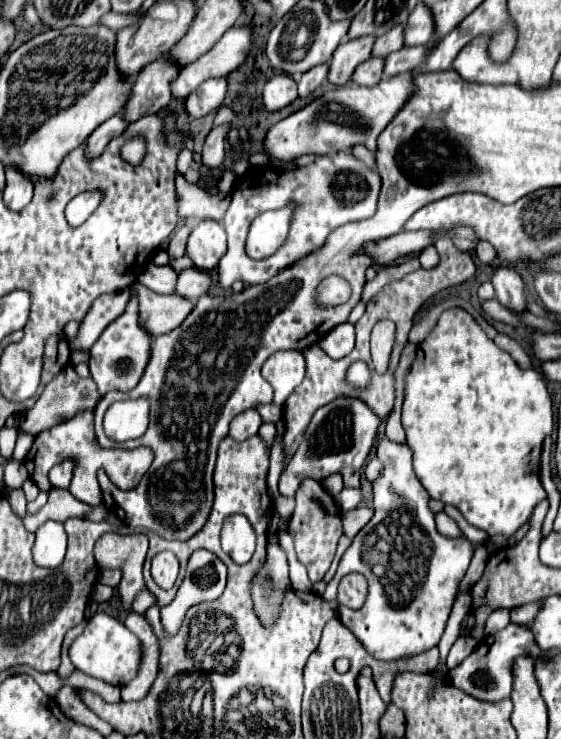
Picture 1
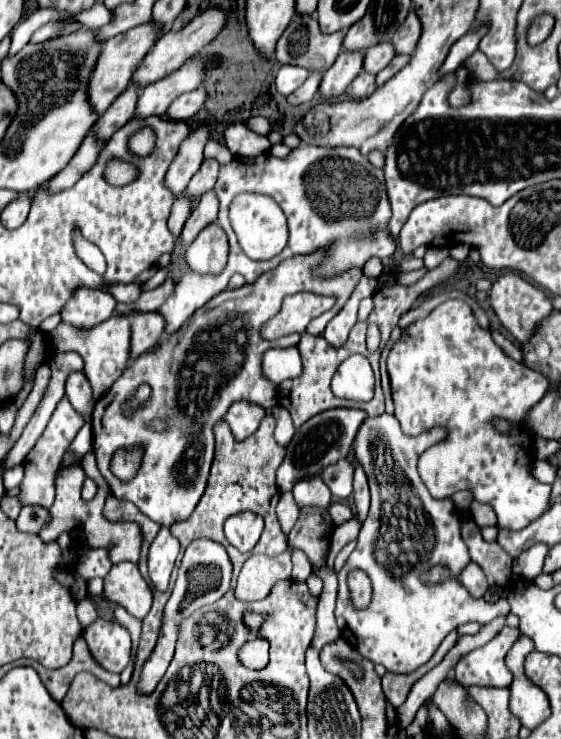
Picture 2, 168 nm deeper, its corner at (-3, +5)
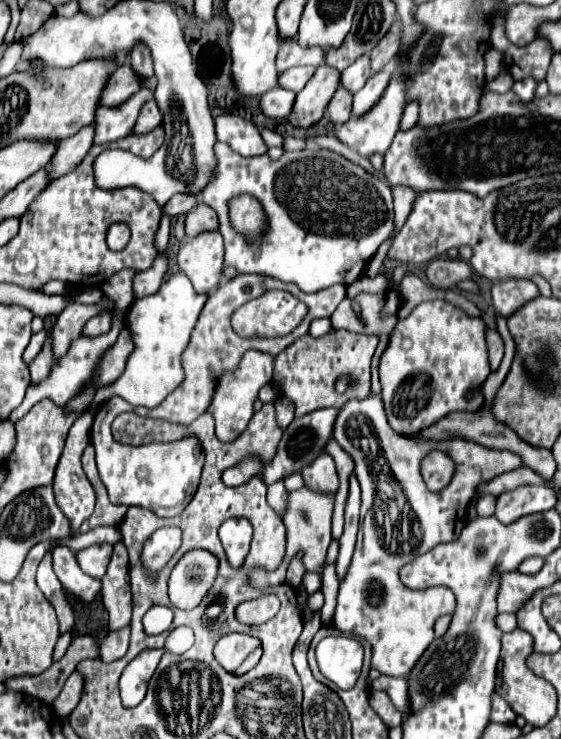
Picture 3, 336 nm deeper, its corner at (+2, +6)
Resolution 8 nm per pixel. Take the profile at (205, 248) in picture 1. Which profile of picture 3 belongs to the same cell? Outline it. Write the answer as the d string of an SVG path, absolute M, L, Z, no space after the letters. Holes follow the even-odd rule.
M207 231L181 245L177 253L179 269L189 277L197 293L211 293L219 287L223 275L223 237L219 231Z

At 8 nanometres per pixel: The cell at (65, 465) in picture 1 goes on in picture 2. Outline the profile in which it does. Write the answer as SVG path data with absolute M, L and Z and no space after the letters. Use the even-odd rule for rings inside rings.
M90 424L82 426L82 430L78 432L78 436L74 438L74 442L70 444L68 450L72 450L72 454L76 454L76 462L80 462L84 458L84 454L88 450L92 450L92 426Z

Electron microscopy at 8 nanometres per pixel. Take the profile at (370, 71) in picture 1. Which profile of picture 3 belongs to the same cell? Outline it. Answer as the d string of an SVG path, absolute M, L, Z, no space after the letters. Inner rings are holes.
M337 89L333 99L327 105L327 115L331 123L345 123L351 117L351 93L347 93L345 89Z

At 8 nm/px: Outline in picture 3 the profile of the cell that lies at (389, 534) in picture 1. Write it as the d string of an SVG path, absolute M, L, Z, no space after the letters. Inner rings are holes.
M367 395L365 399L351 399L347 401L335 419L333 439L353 457L355 461L355 475L361 483L361 543L355 553L351 567L345 575L345 581L339 587L337 597L337 611L333 625L339 627L341 633L353 633L365 637L373 647L373 659L371 667L381 671L383 675L391 677L407 677L417 663L417 659L423 655L423 651L429 647L429 643L435 639L433 635L433 623L441 615L451 615L455 611L455 595L449 587L429 587L425 591L413 591L405 587L399 579L399 567L403 563L413 561L415 557L427 553L439 543L447 543L459 537L461 529L467 523L467 507L477 495L477 489L483 481L489 481L491 477L497 477L499 473L507 473L513 469L523 467L523 461L519 455L505 451L505 449L489 449L475 441L467 439L447 439L447 441L421 441L421 439L407 439L405 435L395 433L385 417L383 401L379 395ZM373 439L379 443L379 457L385 461L385 467L375 469L373 463ZM431 451L443 451L455 461L455 473L451 483L441 489L439 493L431 493L421 477L421 461ZM399 499L407 499L407 505L399 503Z

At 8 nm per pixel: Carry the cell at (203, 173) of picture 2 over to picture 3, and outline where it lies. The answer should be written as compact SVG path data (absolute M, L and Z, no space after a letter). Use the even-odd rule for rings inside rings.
M183 193L183 195L173 195L167 205L161 209L163 215L169 215L169 217L177 217L177 215L183 215L183 213L189 213L193 207L197 205L197 195L189 195L189 193Z

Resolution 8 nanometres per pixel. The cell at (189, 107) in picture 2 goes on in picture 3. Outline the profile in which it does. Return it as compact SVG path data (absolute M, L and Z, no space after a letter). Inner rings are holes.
M151 99L151 101L147 101L147 103L143 105L143 109L141 109L141 113L139 113L137 121L135 121L133 133L135 133L135 135L149 133L151 129L155 129L155 127L161 125L161 119L163 119L163 115L161 115L157 103Z

